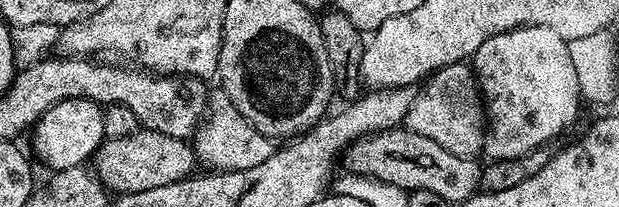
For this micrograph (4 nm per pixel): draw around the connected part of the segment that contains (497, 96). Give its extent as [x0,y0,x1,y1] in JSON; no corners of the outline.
[473,28,581,161]

